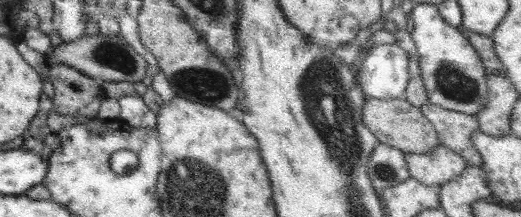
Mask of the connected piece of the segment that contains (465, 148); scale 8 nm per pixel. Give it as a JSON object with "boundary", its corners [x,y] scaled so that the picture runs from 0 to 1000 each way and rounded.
{"boundary":[[[825,475],[808,484],[804,507],[835,585],[848,673],[877,696],[900,765],[925,770],[923,714],[904,654],[906,613],[919,599],[912,535]]]}

